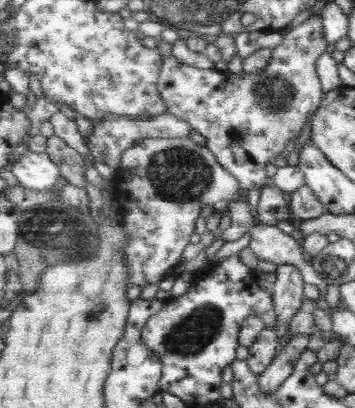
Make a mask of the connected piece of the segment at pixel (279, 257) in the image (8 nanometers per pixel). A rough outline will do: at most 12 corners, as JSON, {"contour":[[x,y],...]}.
{"contour":[[263,222],[249,246],[260,260],[301,268],[306,284],[329,288],[297,237]]}

